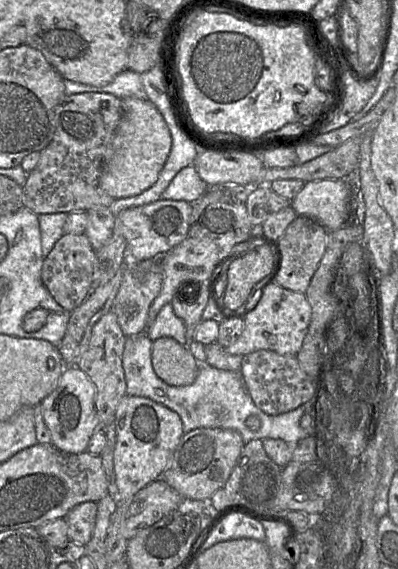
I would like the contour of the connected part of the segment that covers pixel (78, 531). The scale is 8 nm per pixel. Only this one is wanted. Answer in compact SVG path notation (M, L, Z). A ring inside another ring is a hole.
M83 502L70 510L64 519L68 525L69 540L86 545L93 534L97 516L96 502Z

